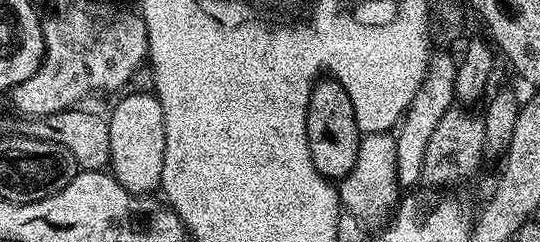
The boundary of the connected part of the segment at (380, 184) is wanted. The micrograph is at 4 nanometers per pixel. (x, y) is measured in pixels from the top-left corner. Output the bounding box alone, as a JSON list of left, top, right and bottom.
[340,133,401,222]

